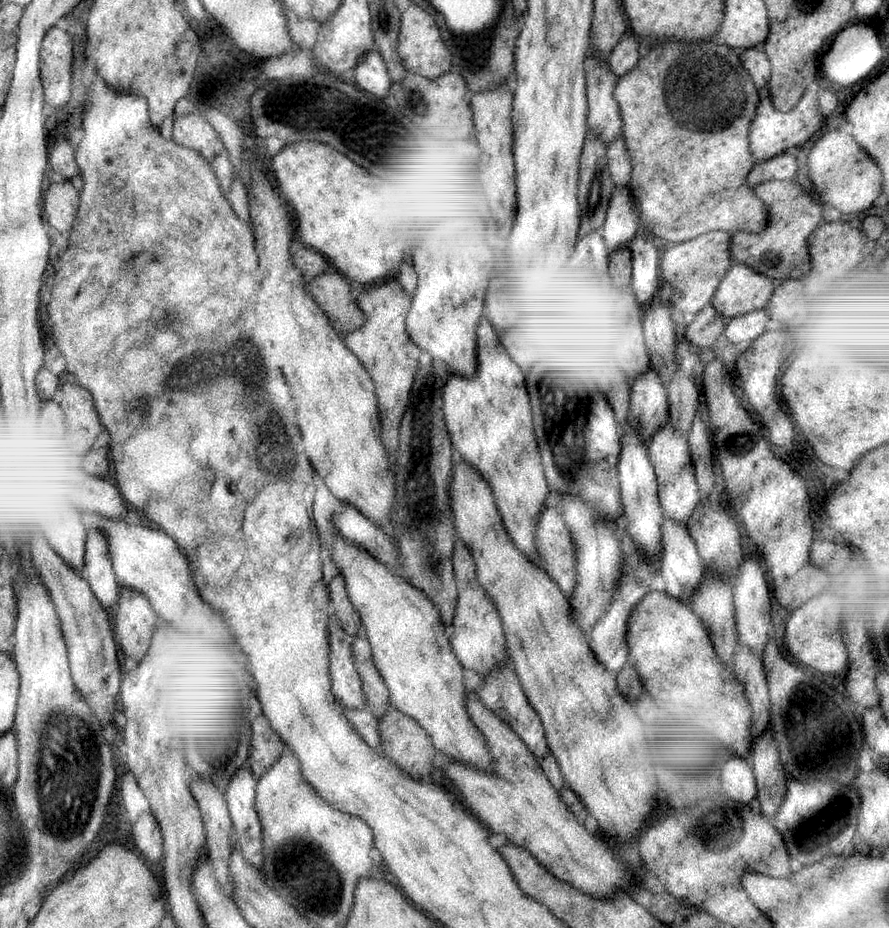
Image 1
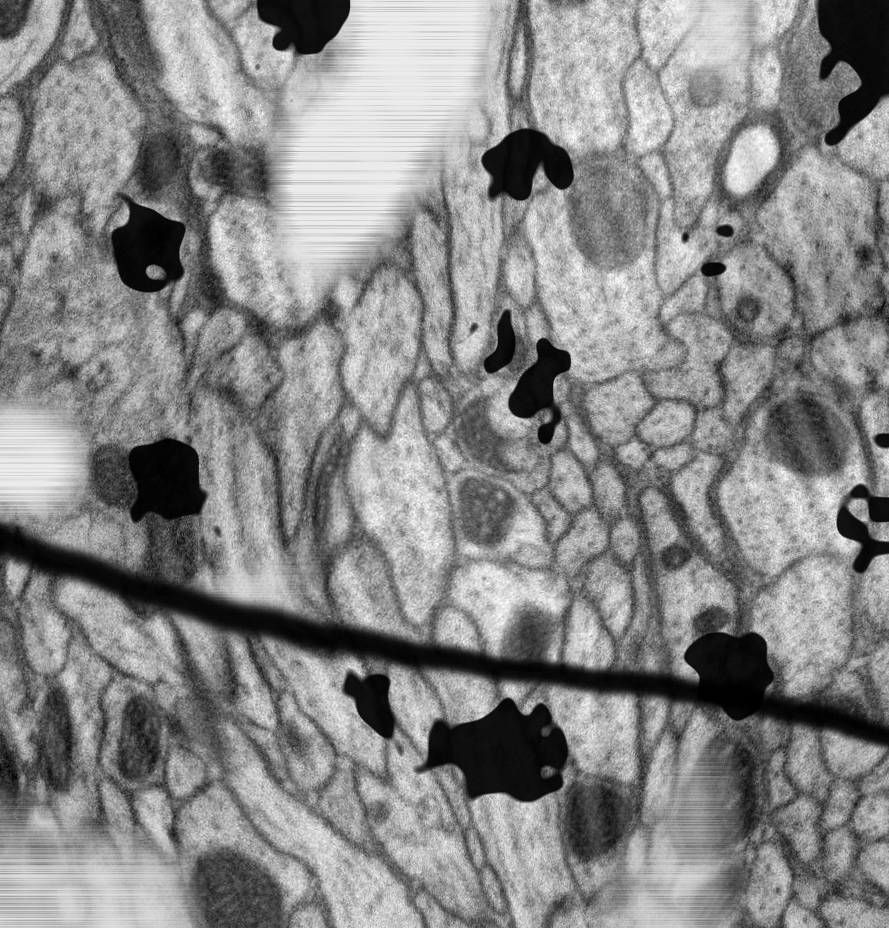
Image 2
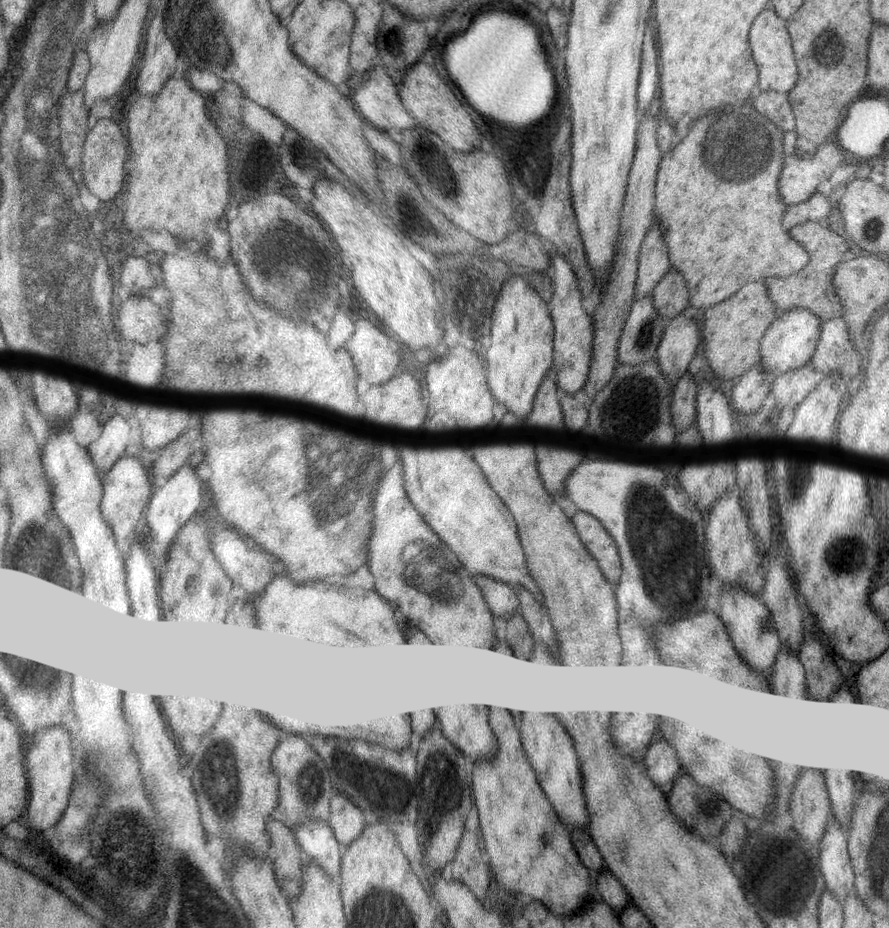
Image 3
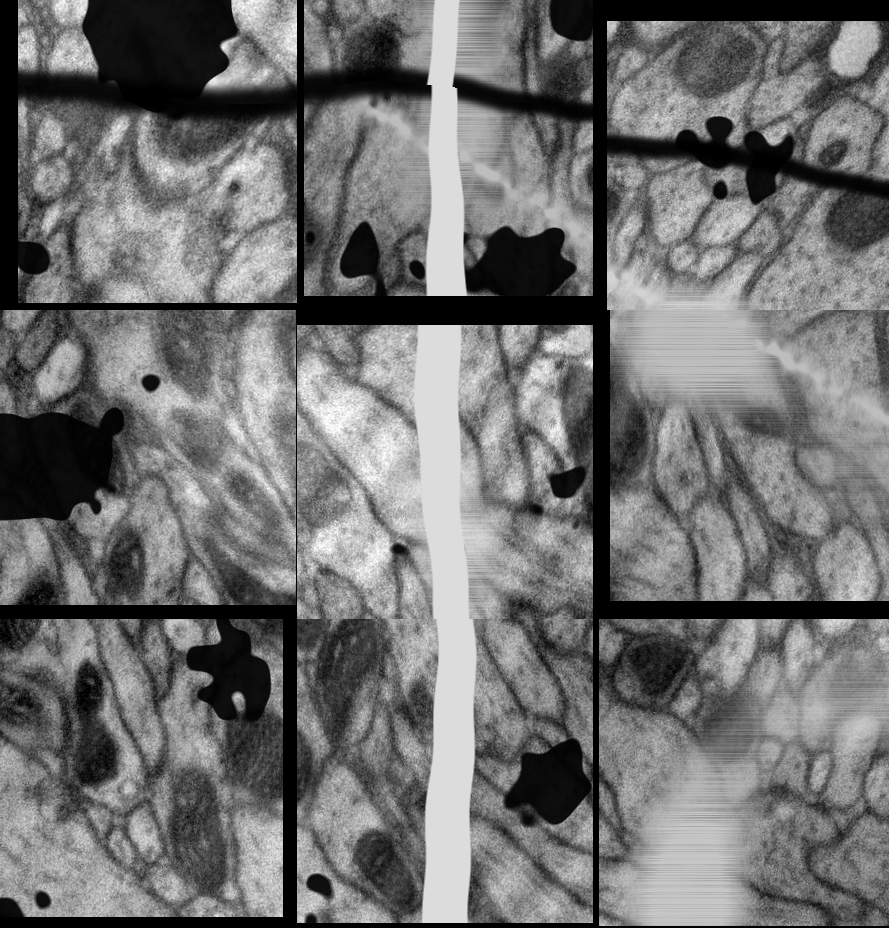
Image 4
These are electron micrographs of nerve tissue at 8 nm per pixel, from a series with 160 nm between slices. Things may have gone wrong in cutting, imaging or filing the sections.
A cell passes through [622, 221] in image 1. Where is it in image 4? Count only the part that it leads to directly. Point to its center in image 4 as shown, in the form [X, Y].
[632, 227]

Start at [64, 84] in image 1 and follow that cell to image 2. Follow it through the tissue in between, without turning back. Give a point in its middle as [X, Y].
[2, 138]

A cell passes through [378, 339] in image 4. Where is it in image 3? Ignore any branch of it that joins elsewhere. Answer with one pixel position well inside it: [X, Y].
[679, 881]

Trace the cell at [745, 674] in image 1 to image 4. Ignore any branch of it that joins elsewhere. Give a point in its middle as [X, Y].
[781, 717]

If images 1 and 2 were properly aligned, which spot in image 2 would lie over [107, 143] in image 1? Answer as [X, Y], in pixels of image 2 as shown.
[40, 222]

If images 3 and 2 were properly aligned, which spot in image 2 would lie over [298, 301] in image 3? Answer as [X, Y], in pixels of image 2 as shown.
[138, 304]

